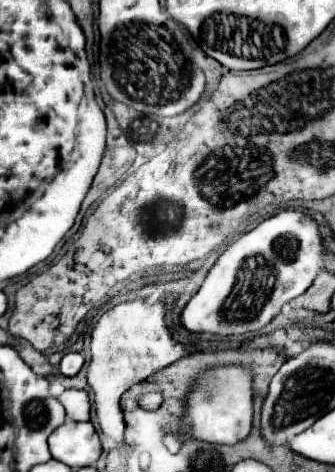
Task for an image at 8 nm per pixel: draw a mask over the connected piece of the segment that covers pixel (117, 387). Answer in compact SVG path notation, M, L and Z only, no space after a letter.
M133 300L107 310L99 318L93 330L91 338L93 358L87 370L87 382L95 394L95 412L101 430L111 440L123 442L125 422L119 406L119 398L123 396L123 392L127 392L133 384L149 378L151 374L179 360L179 354L183 356L189 354L185 346L177 344L171 338L163 316L165 316L165 306L161 302L145 304L143 300Z

